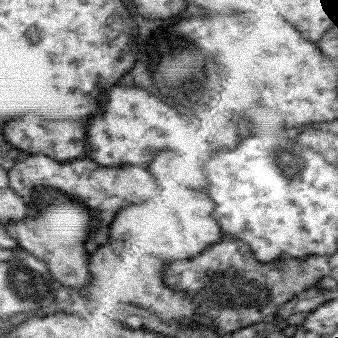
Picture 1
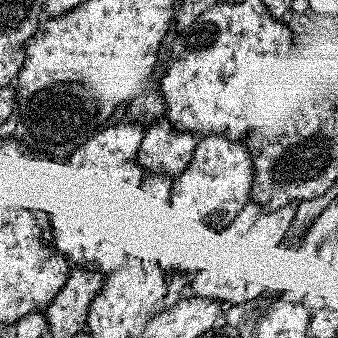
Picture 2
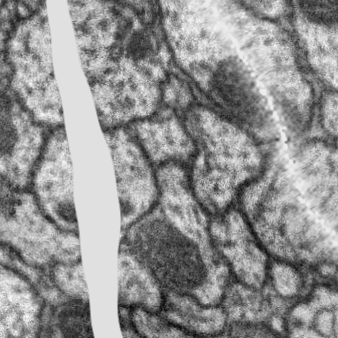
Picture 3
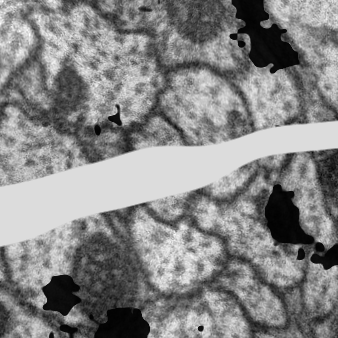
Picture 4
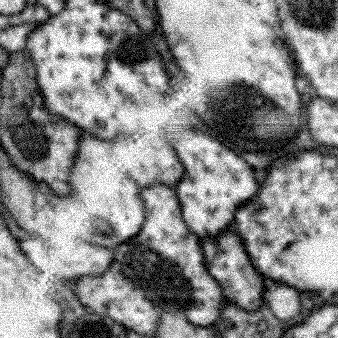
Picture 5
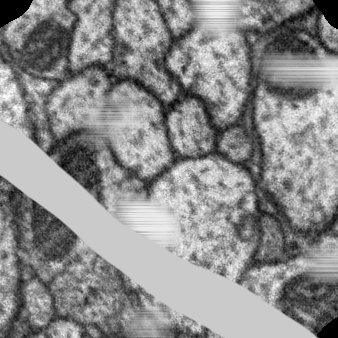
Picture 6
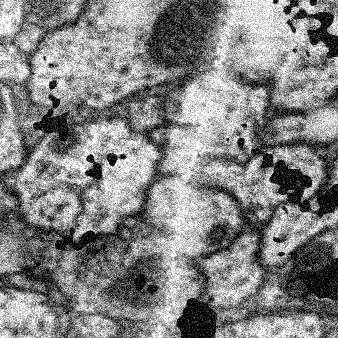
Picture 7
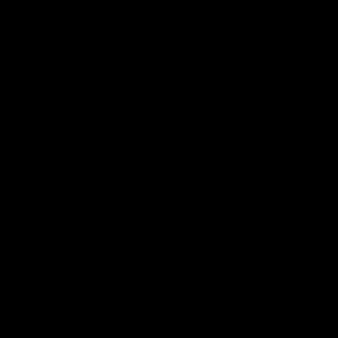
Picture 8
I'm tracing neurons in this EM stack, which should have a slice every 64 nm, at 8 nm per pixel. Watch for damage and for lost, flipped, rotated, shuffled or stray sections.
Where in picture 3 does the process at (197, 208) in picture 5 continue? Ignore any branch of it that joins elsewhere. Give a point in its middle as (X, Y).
(225, 158)

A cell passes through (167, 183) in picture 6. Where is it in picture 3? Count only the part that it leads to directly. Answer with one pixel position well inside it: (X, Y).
(95, 61)

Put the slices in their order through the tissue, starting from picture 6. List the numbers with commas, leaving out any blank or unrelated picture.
6, 7, 2, 4, 1, 5, 3

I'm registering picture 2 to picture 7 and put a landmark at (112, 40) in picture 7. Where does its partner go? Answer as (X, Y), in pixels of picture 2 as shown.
(81, 56)

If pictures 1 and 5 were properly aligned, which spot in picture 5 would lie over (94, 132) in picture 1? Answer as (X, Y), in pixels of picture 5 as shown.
(227, 229)

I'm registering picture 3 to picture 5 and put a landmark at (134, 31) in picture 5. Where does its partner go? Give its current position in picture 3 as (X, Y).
(143, 27)

